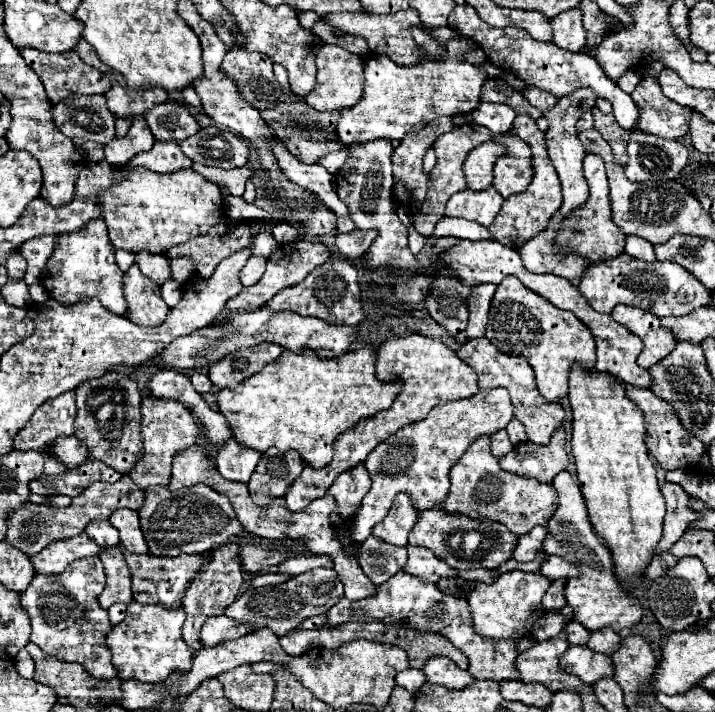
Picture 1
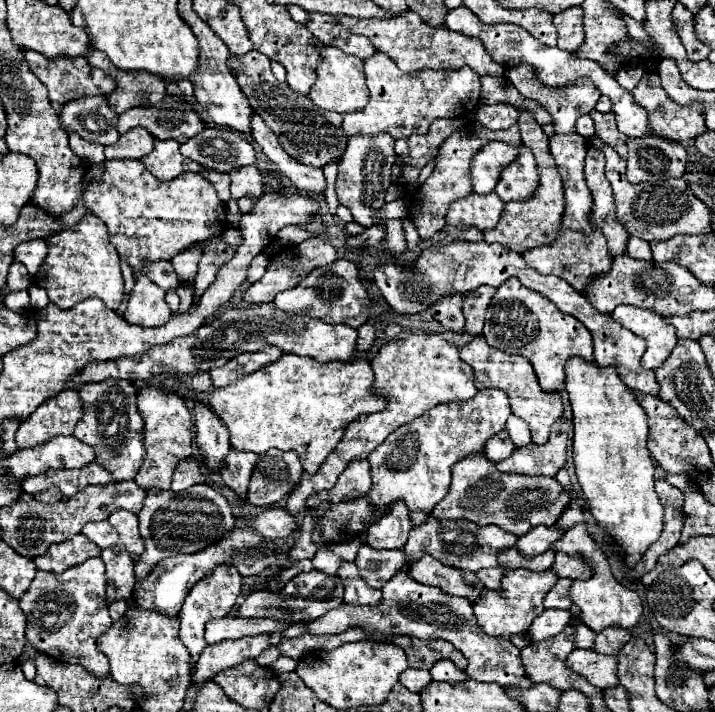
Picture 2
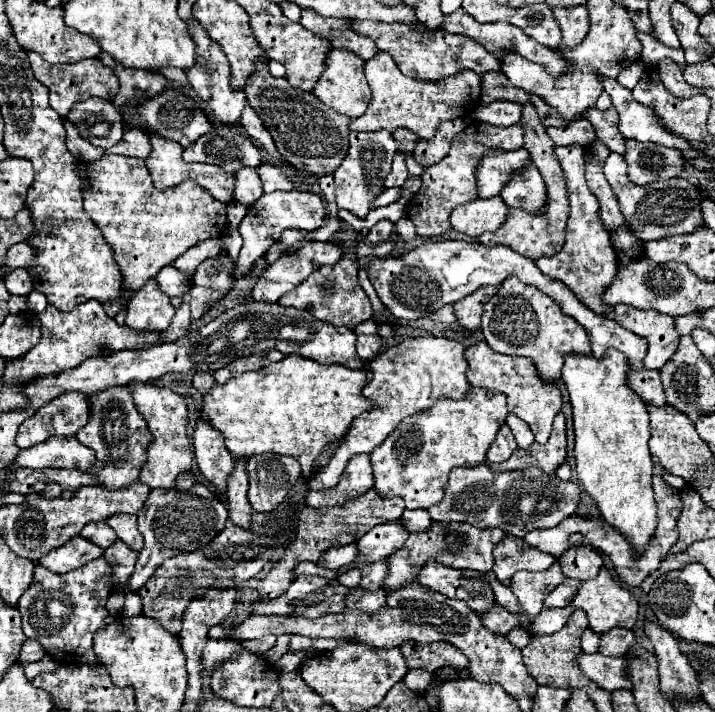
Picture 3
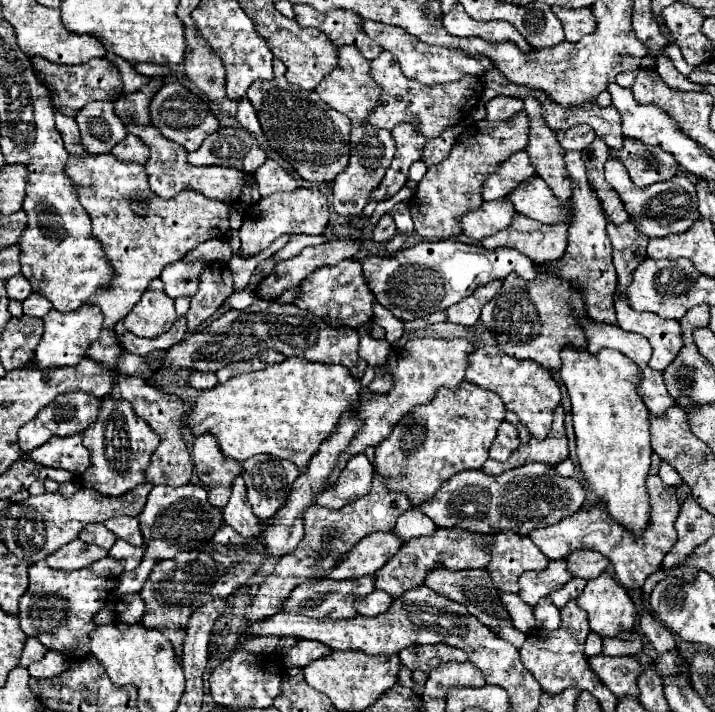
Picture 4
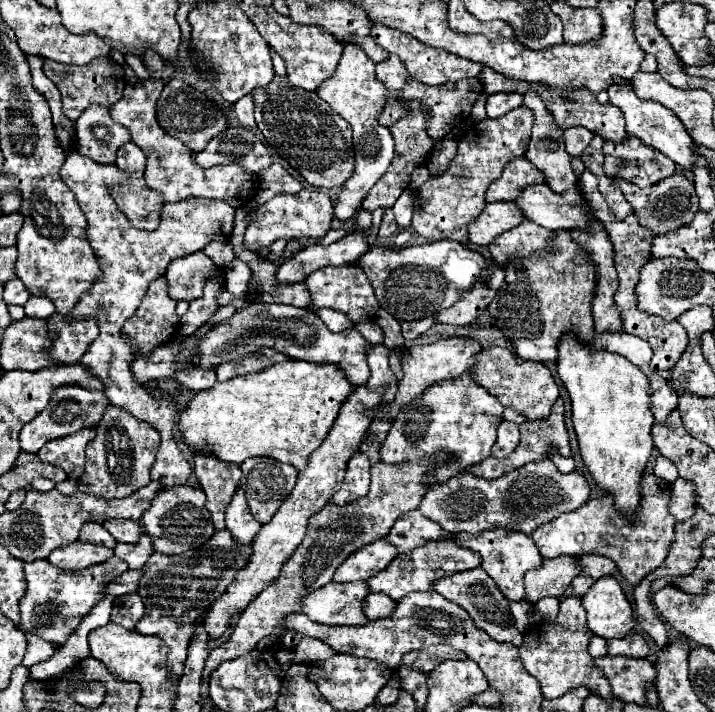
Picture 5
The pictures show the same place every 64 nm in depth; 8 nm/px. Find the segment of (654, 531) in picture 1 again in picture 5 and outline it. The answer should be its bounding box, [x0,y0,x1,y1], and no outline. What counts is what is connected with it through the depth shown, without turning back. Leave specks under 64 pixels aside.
[556,332,656,512]

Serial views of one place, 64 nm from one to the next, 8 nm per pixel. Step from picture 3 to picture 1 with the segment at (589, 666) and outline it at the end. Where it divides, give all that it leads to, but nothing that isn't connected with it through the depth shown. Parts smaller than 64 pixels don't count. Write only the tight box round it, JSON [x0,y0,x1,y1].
[562,646,614,684]

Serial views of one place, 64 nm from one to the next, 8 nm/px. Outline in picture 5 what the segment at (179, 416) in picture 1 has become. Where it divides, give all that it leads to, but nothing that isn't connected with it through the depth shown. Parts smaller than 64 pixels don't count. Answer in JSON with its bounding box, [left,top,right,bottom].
[60,152,234,488]

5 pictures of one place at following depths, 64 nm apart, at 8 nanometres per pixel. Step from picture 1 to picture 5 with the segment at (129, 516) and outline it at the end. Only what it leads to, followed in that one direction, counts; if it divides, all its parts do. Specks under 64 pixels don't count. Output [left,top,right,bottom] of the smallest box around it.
[104,520,142,542]

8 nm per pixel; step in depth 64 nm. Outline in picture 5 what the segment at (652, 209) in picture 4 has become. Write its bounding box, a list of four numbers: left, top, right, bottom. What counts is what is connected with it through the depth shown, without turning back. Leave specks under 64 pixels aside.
[614,174,698,234]

